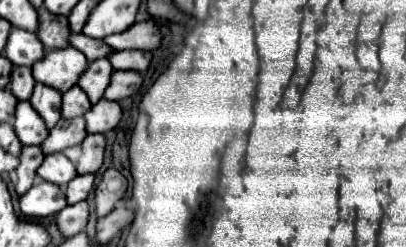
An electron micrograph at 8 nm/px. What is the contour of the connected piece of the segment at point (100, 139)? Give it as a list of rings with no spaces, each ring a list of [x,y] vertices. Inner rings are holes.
[[[87,135],[81,143],[81,157],[77,161],[77,173],[95,173],[103,163],[105,137],[103,135]]]

